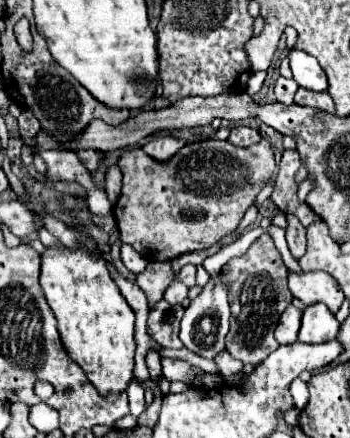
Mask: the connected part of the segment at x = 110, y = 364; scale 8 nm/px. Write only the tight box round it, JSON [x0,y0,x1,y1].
[41,226,135,394]

